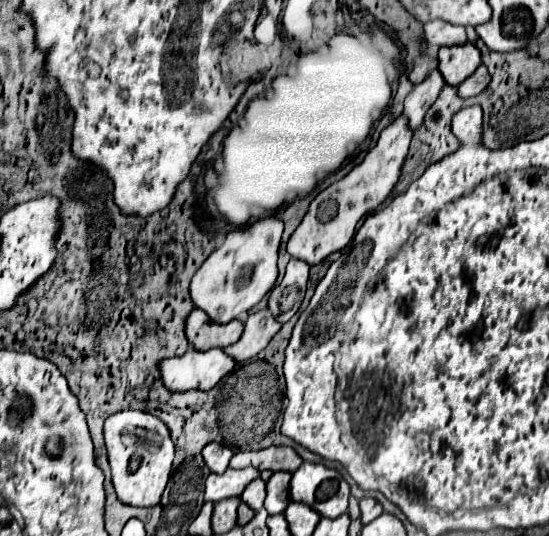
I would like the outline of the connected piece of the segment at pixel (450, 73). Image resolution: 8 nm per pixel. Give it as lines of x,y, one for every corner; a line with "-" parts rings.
469,42
461,46
443,46
439,48
437,60
437,68
443,74
445,82
451,86
459,86
481,64
481,52

